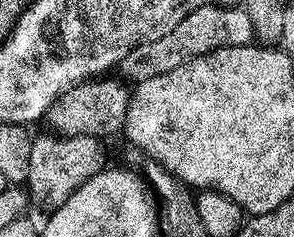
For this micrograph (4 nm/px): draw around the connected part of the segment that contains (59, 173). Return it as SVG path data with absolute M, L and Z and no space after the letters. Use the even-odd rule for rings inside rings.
M53 133L37 136L32 145L32 153L28 160L28 177L24 187L29 194L29 202L35 207L43 207L46 213L55 211L84 181L96 177L107 166L106 147L99 137L68 137Z

